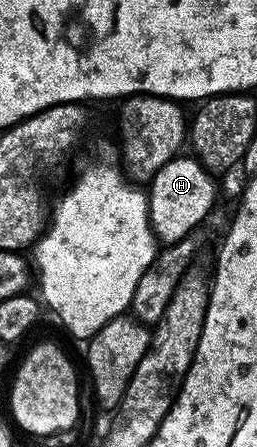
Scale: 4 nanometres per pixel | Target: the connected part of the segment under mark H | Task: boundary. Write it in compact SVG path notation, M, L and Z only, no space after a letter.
M181 153L166 161L162 169L153 173L146 187L148 220L161 244L177 243L189 238L192 230L207 217L216 203L216 183L213 172L206 170L200 160L191 154Z

